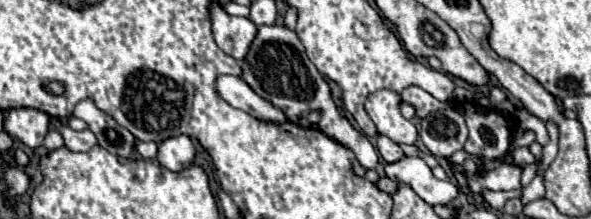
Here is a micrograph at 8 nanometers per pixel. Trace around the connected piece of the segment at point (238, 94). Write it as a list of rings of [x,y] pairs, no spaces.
[[[226,74],[218,76],[216,78],[216,92],[230,106],[244,110],[258,120],[278,122],[278,124],[286,122],[286,116],[282,116],[282,112],[278,112],[278,108],[274,108],[272,104],[266,104],[266,100],[262,100],[258,94],[254,94],[250,90],[250,86],[238,76],[226,76]]]

